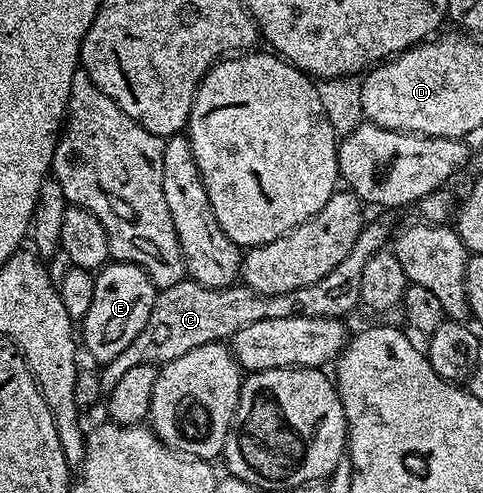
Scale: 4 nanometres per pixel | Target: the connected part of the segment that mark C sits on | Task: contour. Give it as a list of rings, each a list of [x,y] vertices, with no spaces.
[[[384,219],[365,222],[354,241],[354,249],[350,249],[350,253],[346,253],[346,257],[342,257],[326,277],[310,285],[302,285],[302,289],[290,289],[290,293],[261,296],[243,285],[204,287],[187,277],[178,285],[163,288],[157,294],[154,309],[150,309],[150,317],[142,333],[138,333],[138,337],[134,337],[134,341],[114,357],[114,361],[99,368],[101,392],[112,391],[118,380],[134,365],[169,363],[174,361],[174,357],[182,357],[182,353],[190,353],[190,349],[198,345],[231,340],[238,329],[246,329],[246,325],[254,325],[254,321],[274,317],[345,317],[360,303],[360,281],[366,261],[385,250],[393,235],[394,228]]]

